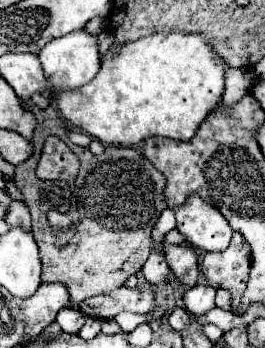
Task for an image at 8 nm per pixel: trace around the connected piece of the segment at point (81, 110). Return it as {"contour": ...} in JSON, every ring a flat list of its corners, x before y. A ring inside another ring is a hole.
{"contour":[[179,30,179,32,153,32,153,34,149,34,149,36,143,36,143,38,135,40,135,42,131,42,131,44,123,46,121,50,109,48,109,52,107,52,107,54,103,56,103,60,101,60,101,70,99,70,99,74,97,74,89,84,77,88,77,90,63,90,63,92,51,90,51,92,57,96,57,104,59,104,61,114,63,114,71,124,79,126,81,130,89,132,93,138,97,138,97,140,101,140,101,142,105,142,105,144,133,146,141,142,141,140,144,141,145,138,151,138,151,136,167,136,167,138,173,138,173,140,189,140,189,138,193,138,193,134,197,132,199,124,201,124,201,122,219,106,219,102,221,102,221,96,223,96,223,90,225,90,225,70,227,70,227,64,225,64,225,62,215,62,217,56,219,56,219,54,213,50,211,44,205,42,205,38,203,38,201,34,191,34,191,32,183,32,183,30]]}

